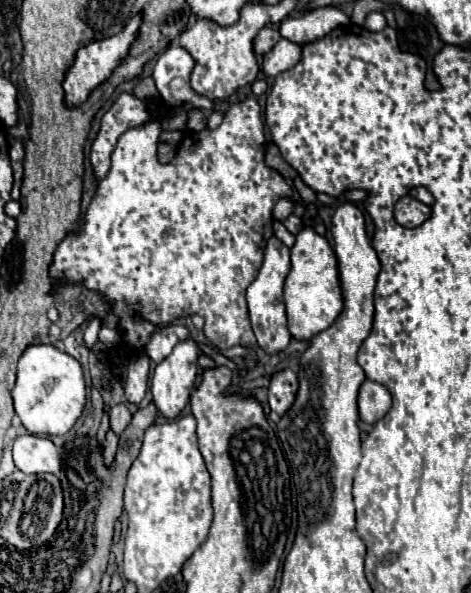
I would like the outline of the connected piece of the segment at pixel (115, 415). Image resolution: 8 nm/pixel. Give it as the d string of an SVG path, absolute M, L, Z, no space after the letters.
M119 404L117 408L111 408L109 410L109 422L111 422L111 430L119 436L125 428L127 428L127 424L129 424L129 420L131 420L131 412L129 412L129 408L127 408L127 404Z

